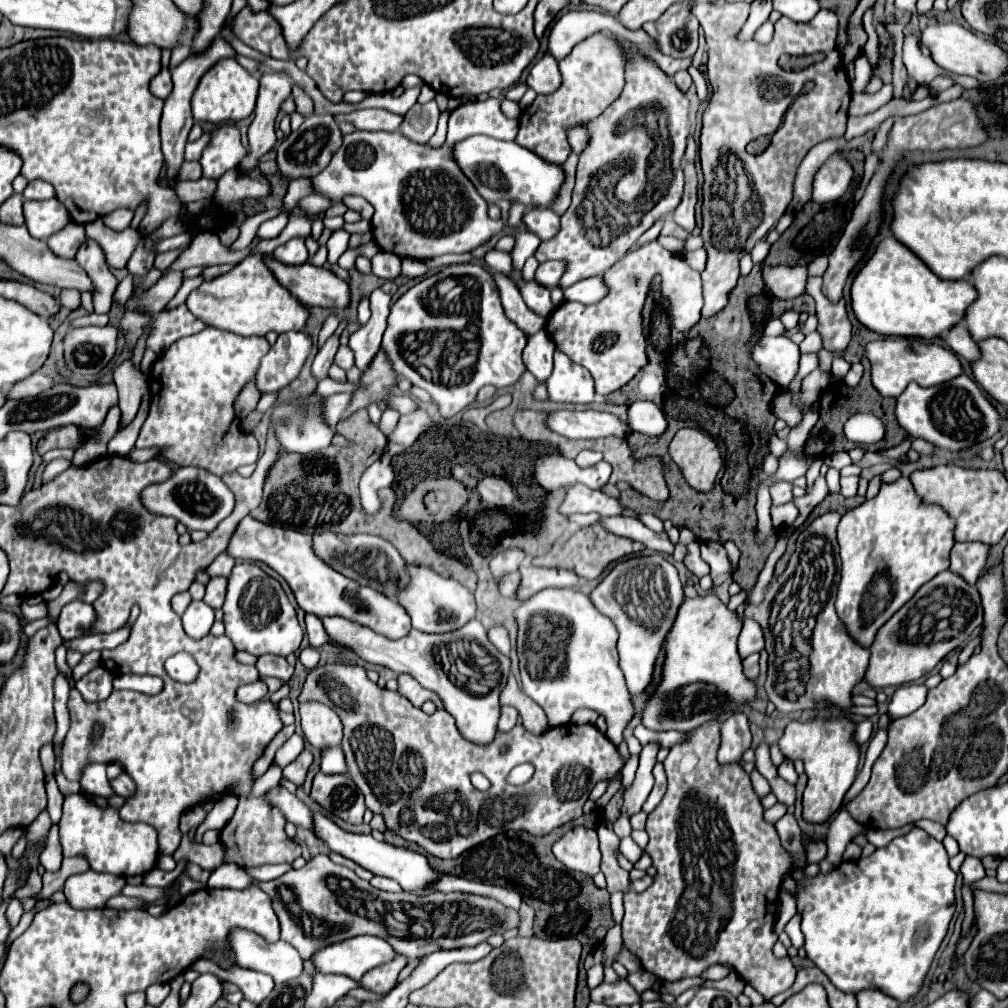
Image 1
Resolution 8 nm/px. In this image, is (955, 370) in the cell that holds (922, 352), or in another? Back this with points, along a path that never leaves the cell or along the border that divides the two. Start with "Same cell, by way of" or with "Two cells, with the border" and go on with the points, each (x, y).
Same cell, by way of (941, 357)

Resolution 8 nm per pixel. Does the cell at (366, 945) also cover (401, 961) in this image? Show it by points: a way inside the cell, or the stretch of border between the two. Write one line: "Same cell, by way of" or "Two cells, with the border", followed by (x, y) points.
Two cells, with the border (360, 982), (362, 980), (362, 977), (369, 970), (379, 967), (381, 964), (389, 963), (396, 956), (396, 954)

